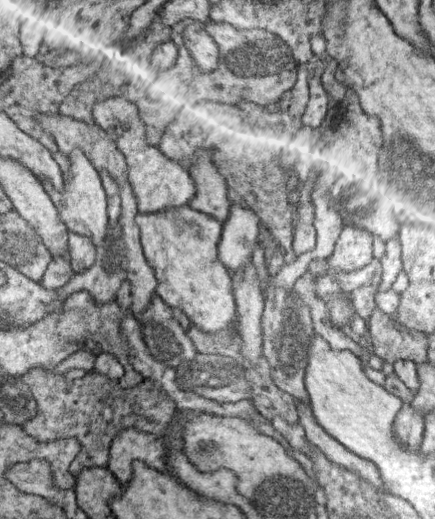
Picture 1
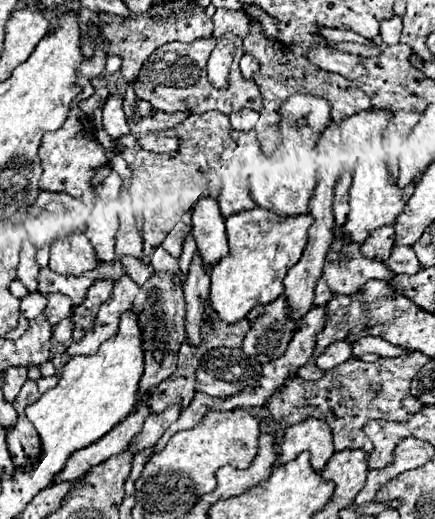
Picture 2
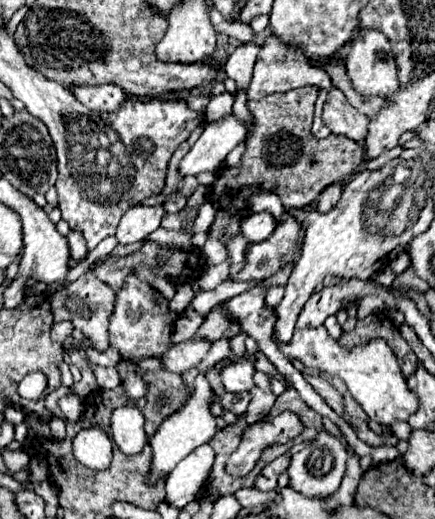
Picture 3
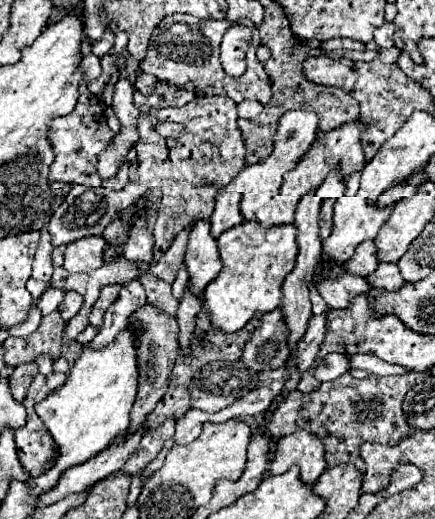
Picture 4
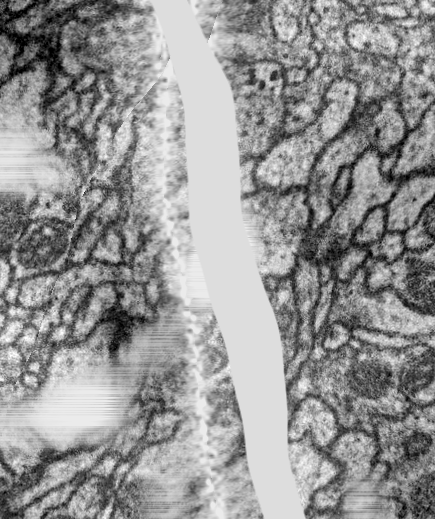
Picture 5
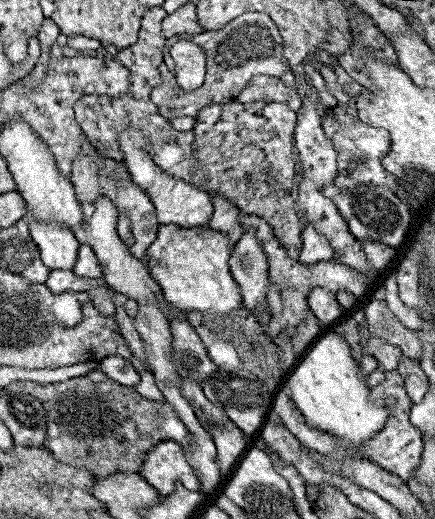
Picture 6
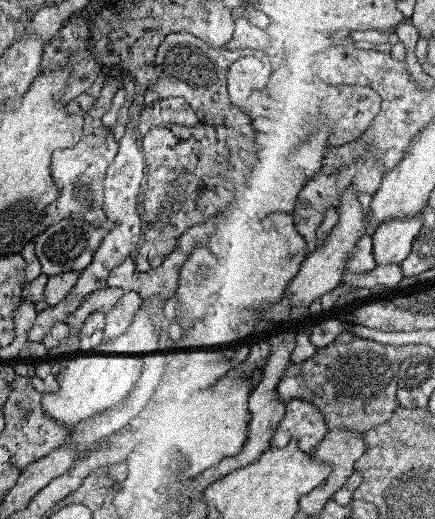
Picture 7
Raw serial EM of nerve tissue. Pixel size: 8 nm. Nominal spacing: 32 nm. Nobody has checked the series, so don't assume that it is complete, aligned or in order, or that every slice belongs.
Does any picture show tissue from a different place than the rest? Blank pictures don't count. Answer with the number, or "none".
3

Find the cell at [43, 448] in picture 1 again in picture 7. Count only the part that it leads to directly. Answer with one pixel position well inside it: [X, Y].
[409, 472]

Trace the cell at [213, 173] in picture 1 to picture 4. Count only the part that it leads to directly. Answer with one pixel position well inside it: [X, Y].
[226, 214]

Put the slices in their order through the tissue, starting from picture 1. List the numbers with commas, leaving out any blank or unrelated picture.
1, 2, 4, 5, 6, 7

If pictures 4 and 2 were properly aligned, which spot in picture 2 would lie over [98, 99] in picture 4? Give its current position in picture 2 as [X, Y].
[88, 117]

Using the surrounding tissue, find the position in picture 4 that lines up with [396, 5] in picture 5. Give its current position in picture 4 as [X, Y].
[353, 39]

